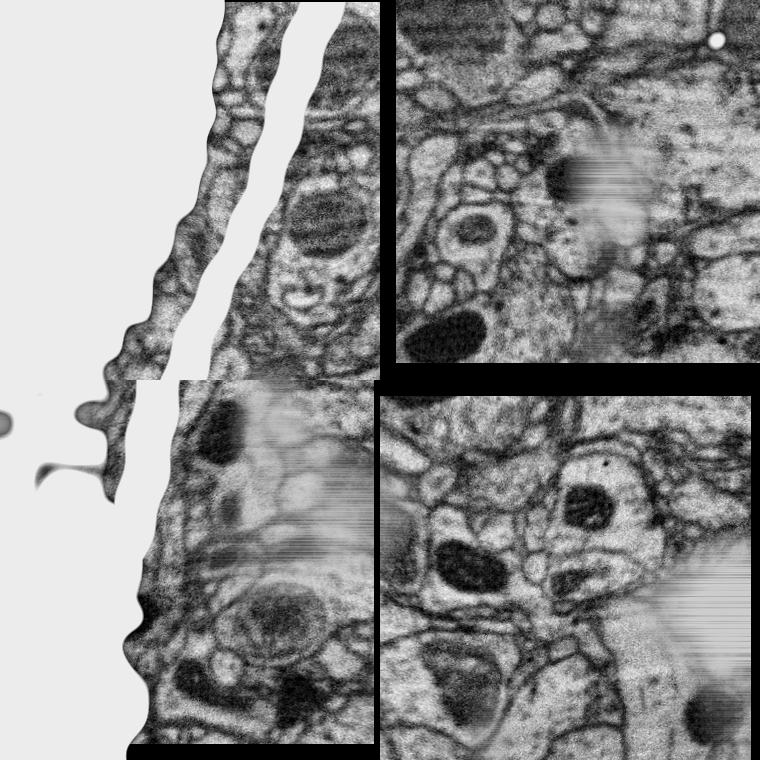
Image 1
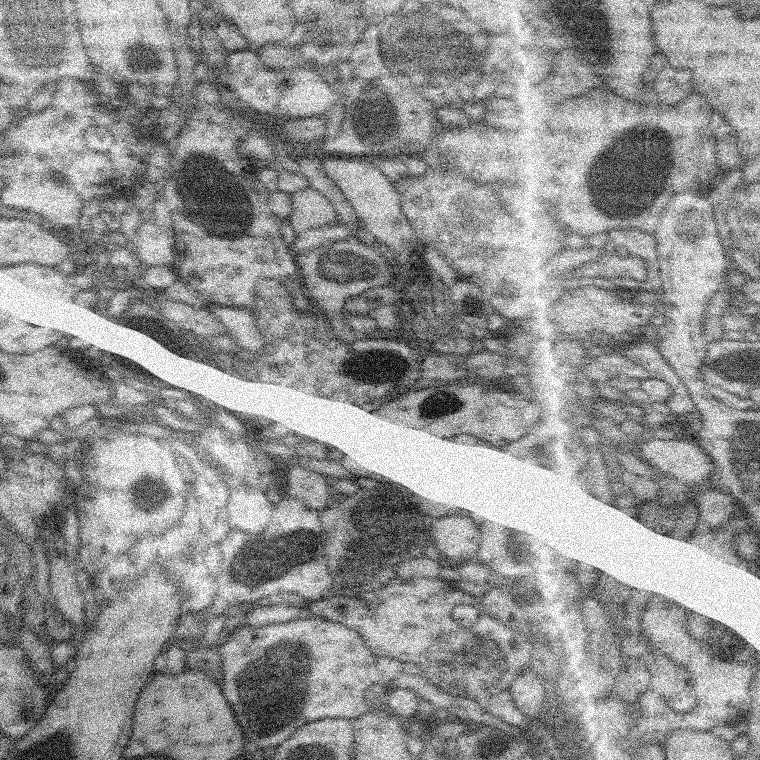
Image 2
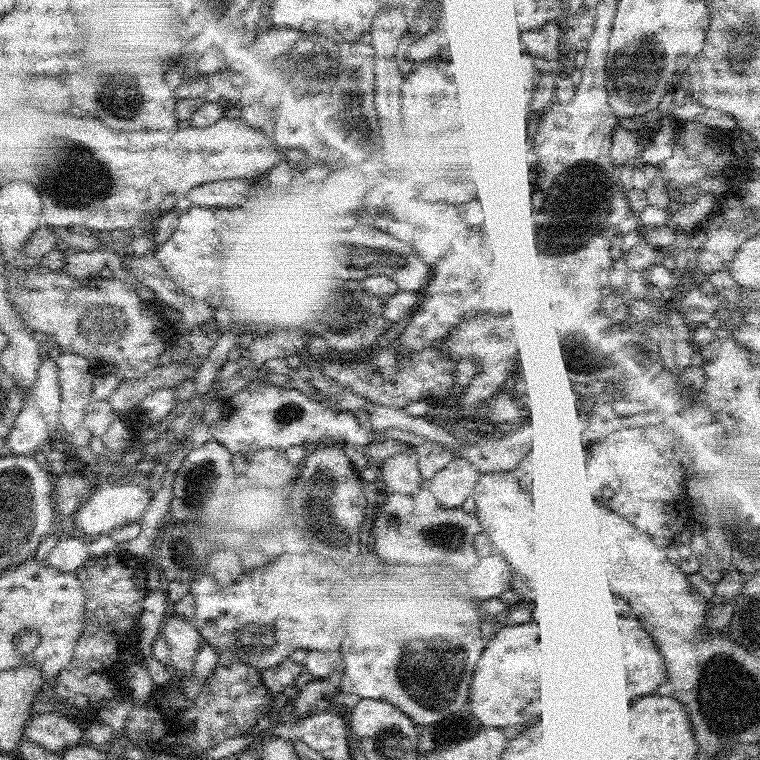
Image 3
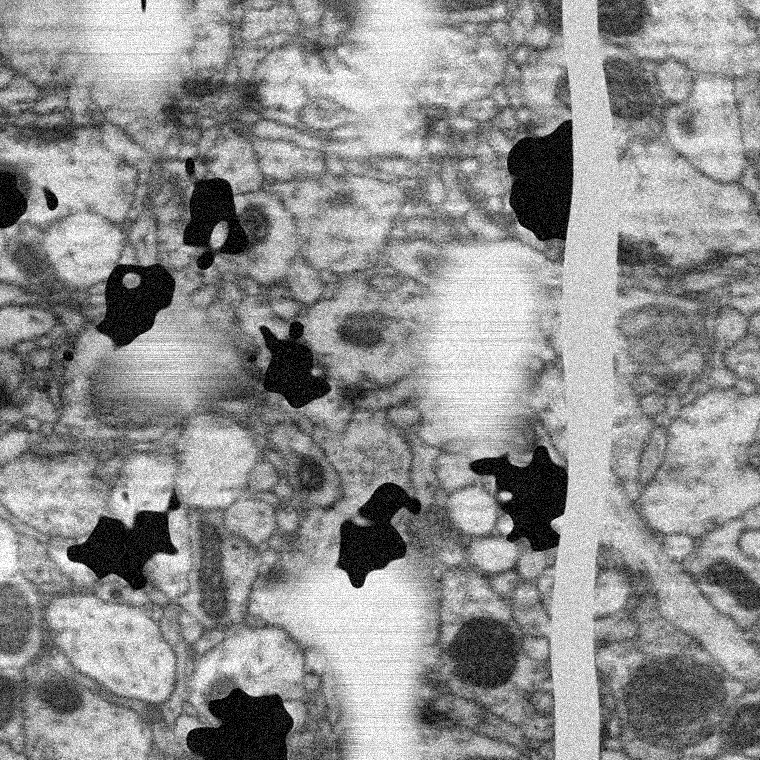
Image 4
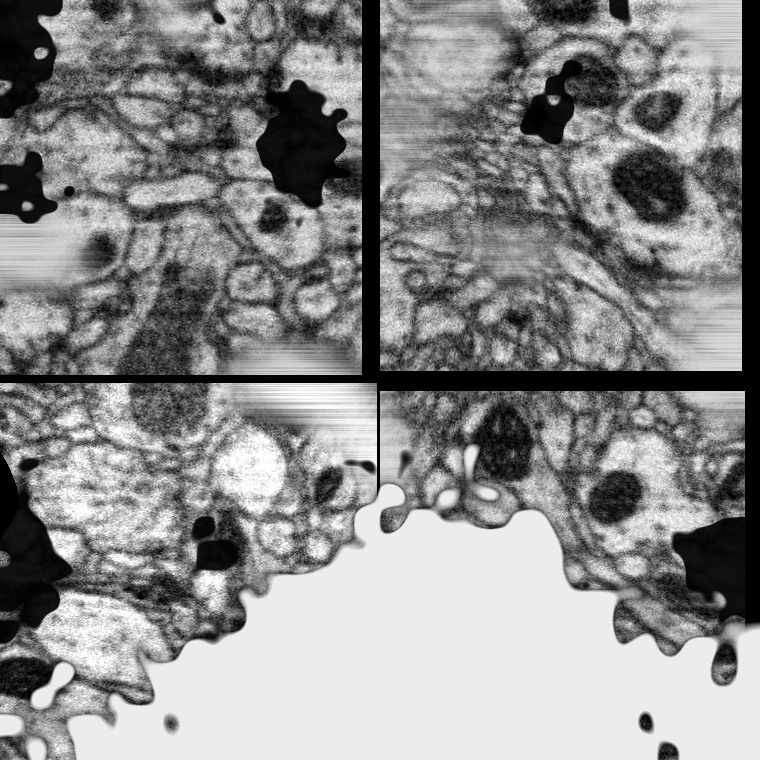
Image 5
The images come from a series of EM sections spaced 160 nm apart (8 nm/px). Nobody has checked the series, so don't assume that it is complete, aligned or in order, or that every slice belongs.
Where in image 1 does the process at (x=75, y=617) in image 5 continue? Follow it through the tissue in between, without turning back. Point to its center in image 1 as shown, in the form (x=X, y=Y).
(x=561, y=696)

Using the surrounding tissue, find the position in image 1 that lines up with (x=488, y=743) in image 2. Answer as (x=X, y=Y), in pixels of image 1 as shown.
(x=252, y=706)

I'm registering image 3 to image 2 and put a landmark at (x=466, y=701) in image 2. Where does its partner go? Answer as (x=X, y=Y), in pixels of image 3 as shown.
(x=258, y=682)

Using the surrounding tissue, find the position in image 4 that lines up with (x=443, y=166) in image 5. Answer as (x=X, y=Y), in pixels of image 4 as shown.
(x=436, y=191)

